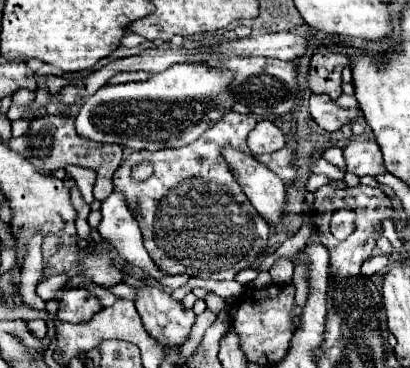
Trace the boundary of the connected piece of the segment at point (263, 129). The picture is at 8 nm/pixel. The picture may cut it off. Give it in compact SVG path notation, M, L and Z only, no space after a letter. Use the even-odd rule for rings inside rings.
M261 120L251 130L247 144L253 154L267 154L267 152L281 150L287 144L287 134L279 126L275 126L271 120Z

